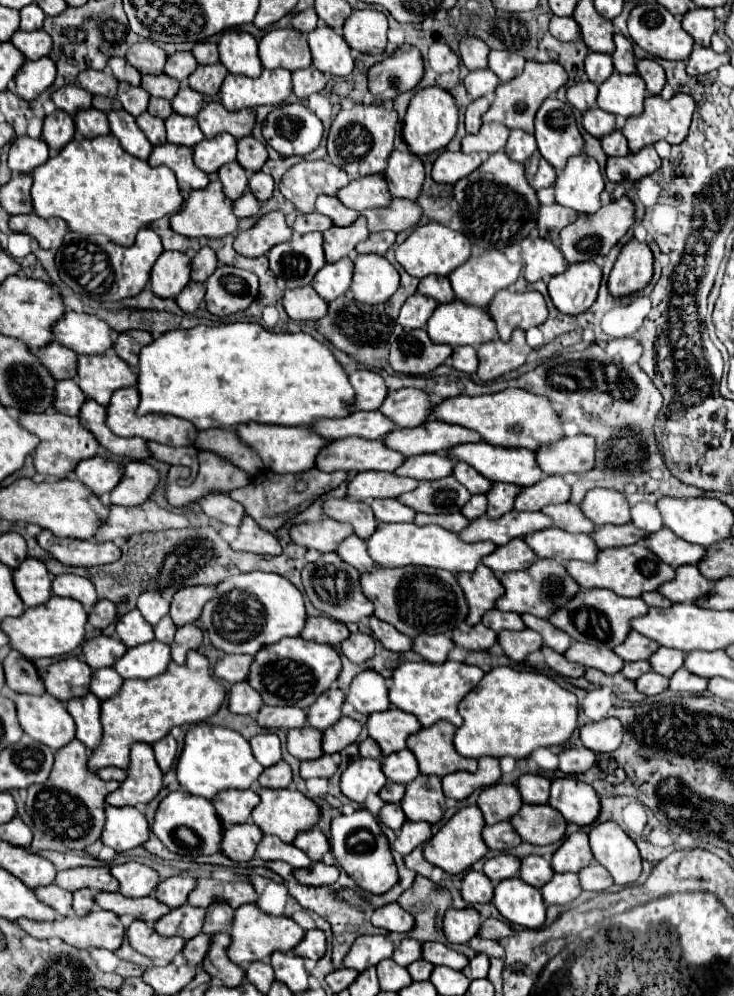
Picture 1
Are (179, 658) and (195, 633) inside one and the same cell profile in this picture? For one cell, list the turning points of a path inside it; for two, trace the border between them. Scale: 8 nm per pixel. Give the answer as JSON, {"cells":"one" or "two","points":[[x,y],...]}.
{"cells":"one","points":[[179,657]]}

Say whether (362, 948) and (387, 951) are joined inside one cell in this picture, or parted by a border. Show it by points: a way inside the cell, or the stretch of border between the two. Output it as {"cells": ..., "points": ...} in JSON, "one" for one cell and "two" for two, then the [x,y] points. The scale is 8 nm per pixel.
{"cells":"one","points":[[366,941]]}

